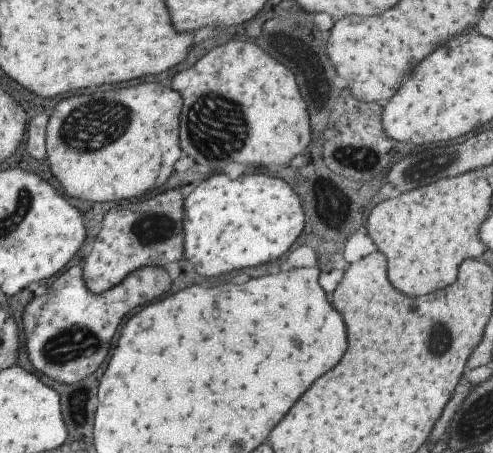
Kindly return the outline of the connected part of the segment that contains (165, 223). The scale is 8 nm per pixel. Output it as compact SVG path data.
M168 190L140 202L126 202L110 208L92 247L82 260L84 286L92 294L102 294L128 273L144 267L162 267L183 258L182 200L179 190Z

